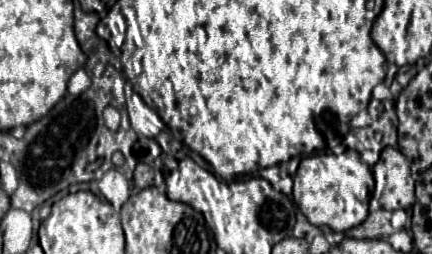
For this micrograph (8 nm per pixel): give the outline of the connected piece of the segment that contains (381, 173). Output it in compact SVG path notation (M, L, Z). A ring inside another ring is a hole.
M383 148L379 161L373 167L375 188L373 193L381 193L379 199L381 206L387 210L407 210L415 202L415 192L413 192L413 178L409 172L409 162L407 158L395 150L395 148Z

